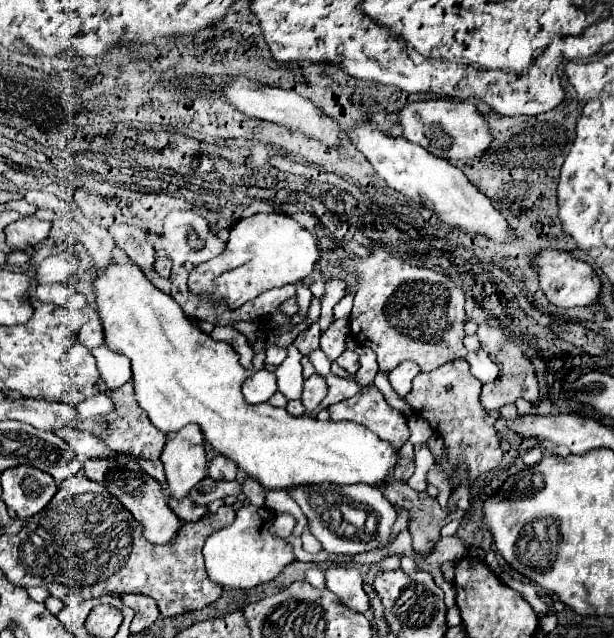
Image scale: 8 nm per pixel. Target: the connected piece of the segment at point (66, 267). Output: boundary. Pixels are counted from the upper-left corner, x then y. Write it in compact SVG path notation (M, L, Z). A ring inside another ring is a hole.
M50 255L46 257L38 269L36 269L36 283L48 285L48 283L68 283L72 273L78 269L78 259L72 255Z

